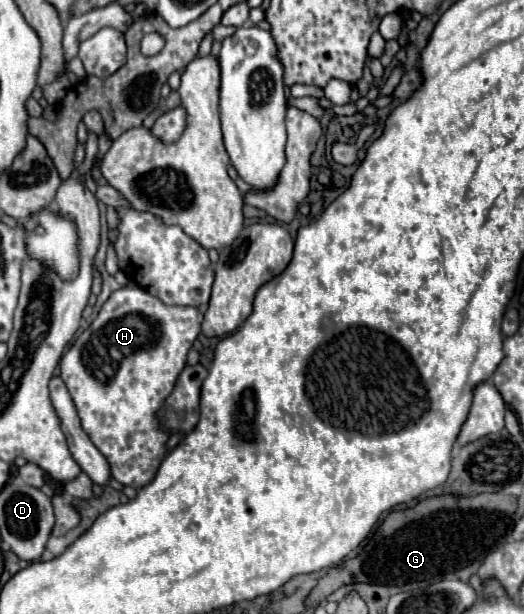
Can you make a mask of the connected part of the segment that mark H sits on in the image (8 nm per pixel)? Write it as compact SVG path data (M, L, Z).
M126 285L110 295L92 325L80 333L80 337L60 359L60 377L72 395L78 417L82 421L82 429L88 433L98 451L108 459L112 477L122 485L130 485L134 489L148 485L168 453L168 433L158 427L156 411L172 393L178 373L186 365L186 355L200 333L200 323L202 313L196 307L166 305L146 289Z

